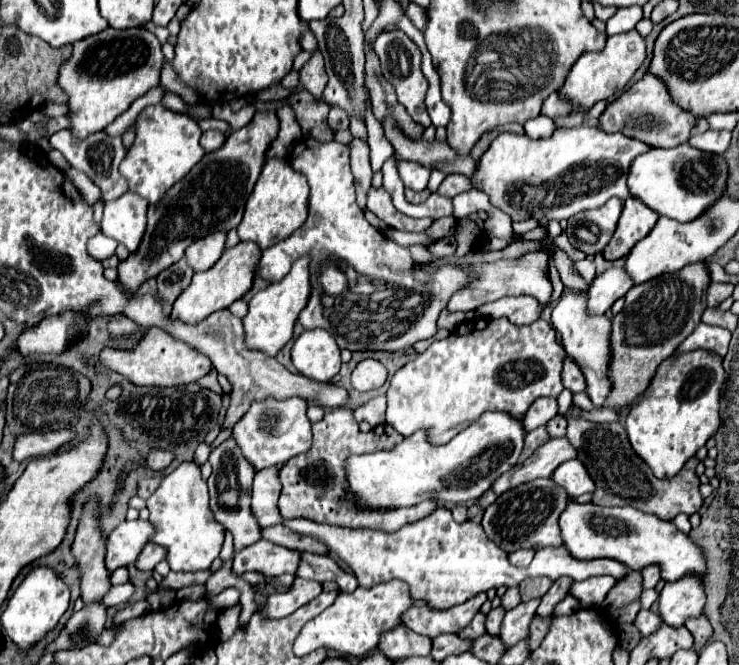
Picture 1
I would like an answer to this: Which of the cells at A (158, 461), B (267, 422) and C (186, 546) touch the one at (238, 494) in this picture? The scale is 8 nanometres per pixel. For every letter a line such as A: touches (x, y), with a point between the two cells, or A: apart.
A: apart
B: touches (243, 453)
C: touches (210, 506)

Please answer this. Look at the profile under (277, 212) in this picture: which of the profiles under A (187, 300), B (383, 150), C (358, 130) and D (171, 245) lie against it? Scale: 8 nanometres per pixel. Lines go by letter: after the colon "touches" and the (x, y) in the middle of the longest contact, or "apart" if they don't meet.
A: touches (252, 242)
B: apart
C: apart
D: touches (249, 194)

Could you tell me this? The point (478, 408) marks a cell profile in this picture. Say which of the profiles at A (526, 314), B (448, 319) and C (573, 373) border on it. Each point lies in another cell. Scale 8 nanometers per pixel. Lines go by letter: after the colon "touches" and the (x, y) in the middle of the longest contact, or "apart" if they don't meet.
A: touches (508, 319)
B: touches (462, 322)
C: touches (561, 373)

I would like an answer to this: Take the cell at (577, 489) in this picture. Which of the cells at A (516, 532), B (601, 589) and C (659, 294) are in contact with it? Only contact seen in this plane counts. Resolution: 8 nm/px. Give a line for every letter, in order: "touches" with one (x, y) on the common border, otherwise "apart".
A: touches (560, 487)
B: apart
C: apart

